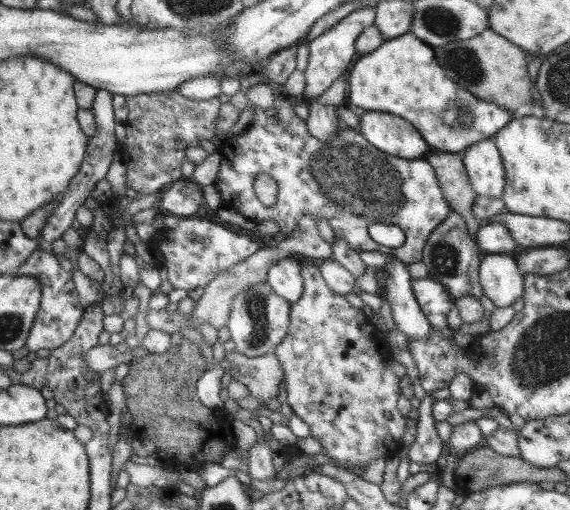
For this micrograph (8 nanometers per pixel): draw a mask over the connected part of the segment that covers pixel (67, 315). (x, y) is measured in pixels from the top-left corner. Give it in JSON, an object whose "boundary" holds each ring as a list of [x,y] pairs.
{"boundary":[[[36,250],[19,266],[19,273],[24,276],[36,276],[41,283],[40,310],[30,328],[25,345],[29,352],[40,348],[52,350],[62,346],[73,334],[85,308],[79,302],[71,273],[62,268],[59,259],[48,251]]]}

